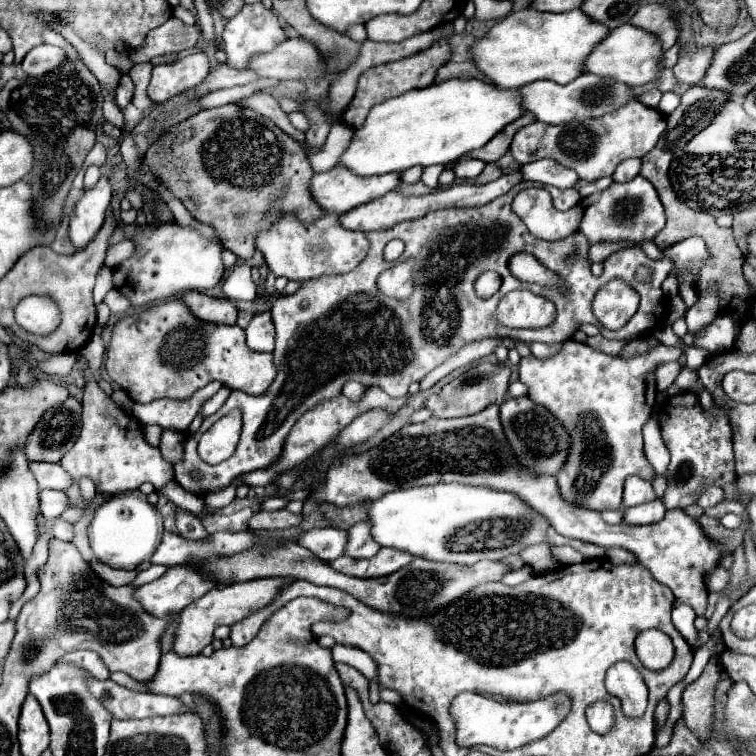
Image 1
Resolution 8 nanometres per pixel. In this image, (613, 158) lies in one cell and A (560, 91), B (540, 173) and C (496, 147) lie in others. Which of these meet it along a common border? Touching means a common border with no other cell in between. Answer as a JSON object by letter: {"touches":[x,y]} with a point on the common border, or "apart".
{"A":{"touches":[586,117]},"B":{"touches":[557,163]},"C":{"touches":[516,132]}}

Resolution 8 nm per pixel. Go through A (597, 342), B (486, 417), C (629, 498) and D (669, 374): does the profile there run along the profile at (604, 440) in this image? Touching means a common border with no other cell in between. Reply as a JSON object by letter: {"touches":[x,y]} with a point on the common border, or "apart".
{"A":{"touches":[601,350]},"B":{"touches":[569,502]},"C":{"touches":[624,483]},"D":{"touches":[656,369]}}

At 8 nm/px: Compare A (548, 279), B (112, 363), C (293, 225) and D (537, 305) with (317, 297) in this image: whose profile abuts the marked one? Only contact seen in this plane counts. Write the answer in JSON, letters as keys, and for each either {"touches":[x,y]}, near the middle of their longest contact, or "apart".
{"A":{"touches":[540,264]},"B":{"touches":[271,382]},"C":{"touches":[348,271]},"D":{"touches":[525,328]}}

